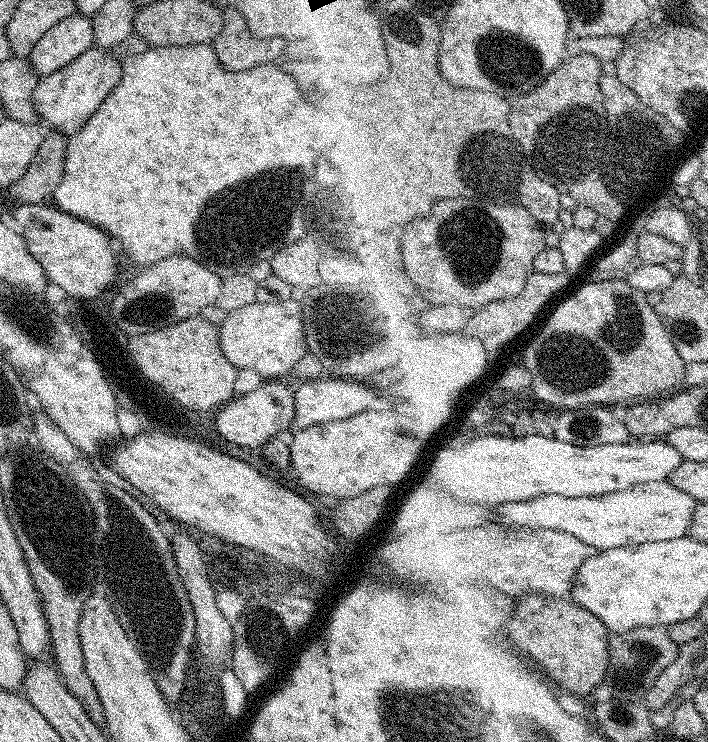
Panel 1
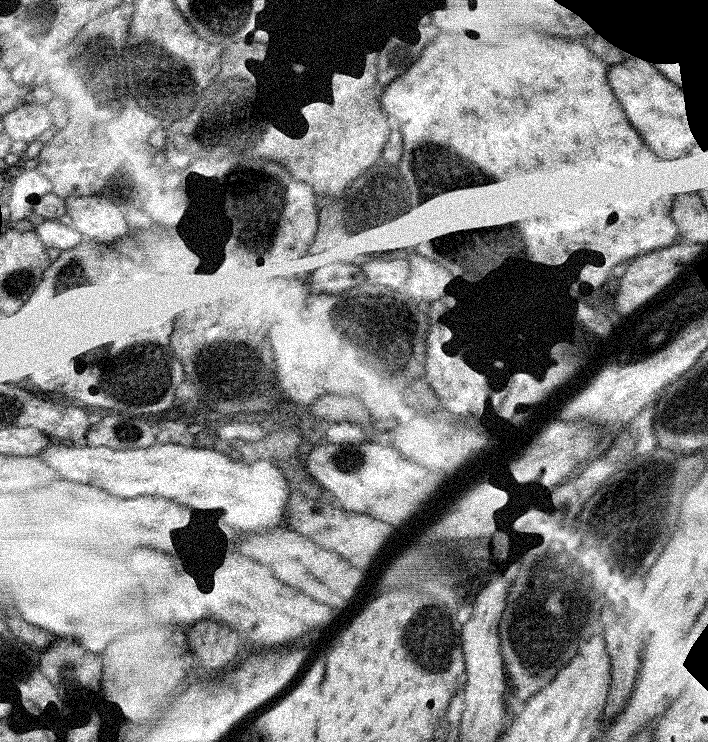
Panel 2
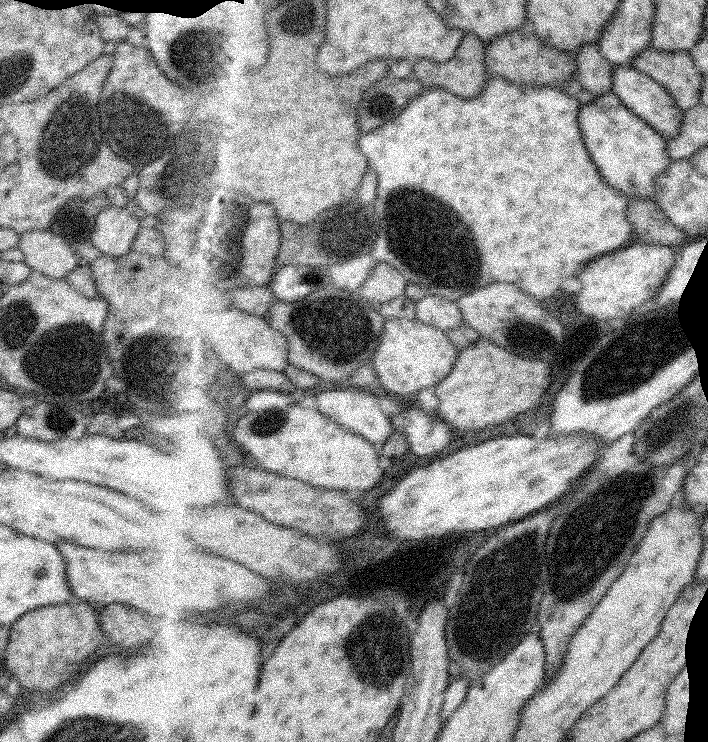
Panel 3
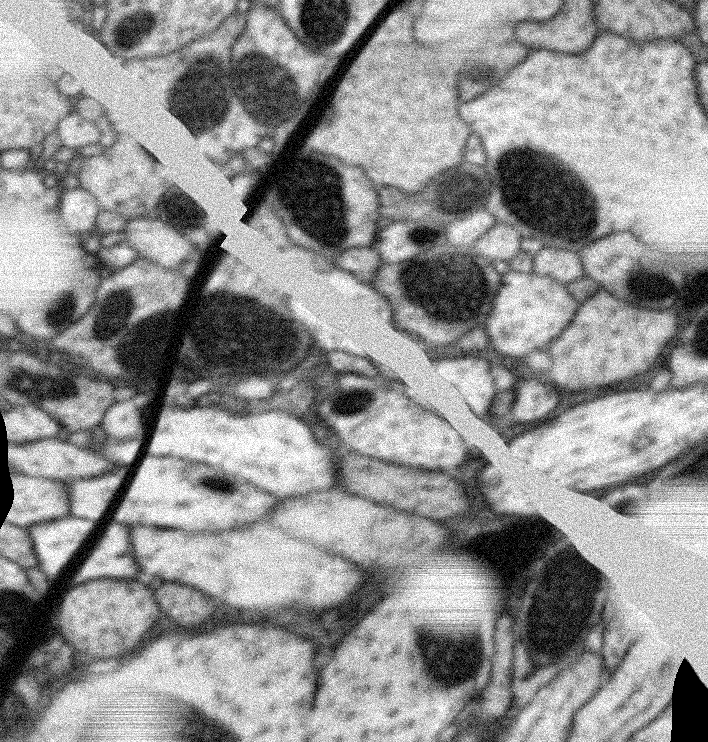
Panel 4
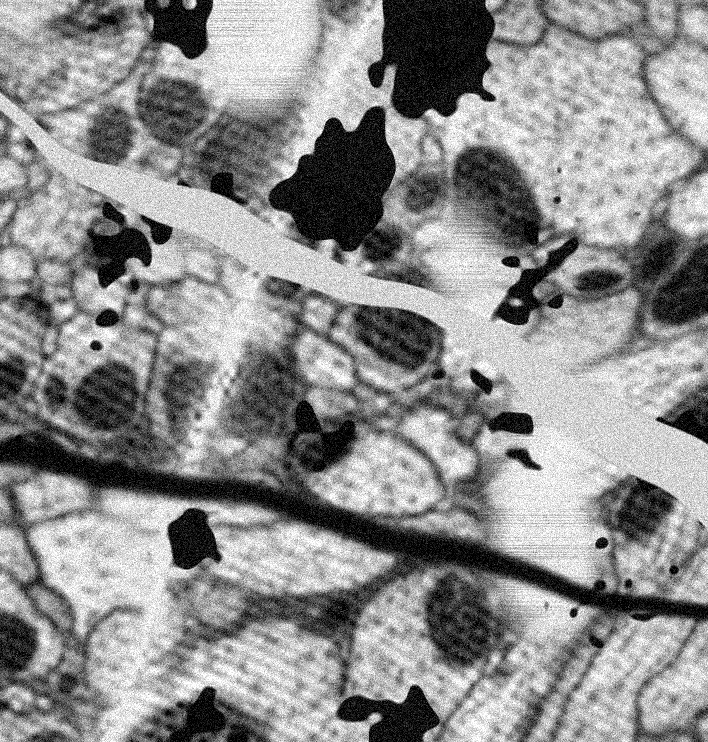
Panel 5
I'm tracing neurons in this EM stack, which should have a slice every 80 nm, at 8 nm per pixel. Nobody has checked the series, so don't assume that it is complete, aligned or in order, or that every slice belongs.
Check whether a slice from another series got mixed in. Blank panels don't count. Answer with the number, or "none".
none

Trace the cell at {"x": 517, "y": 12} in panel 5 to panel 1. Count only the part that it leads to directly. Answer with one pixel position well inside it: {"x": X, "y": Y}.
{"x": 235, "y": 50}

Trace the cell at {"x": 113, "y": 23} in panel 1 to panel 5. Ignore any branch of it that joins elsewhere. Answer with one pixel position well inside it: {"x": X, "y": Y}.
{"x": 662, "y": 17}

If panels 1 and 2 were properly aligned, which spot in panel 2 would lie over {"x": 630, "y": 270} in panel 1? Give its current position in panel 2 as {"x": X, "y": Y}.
{"x": 71, "y": 227}

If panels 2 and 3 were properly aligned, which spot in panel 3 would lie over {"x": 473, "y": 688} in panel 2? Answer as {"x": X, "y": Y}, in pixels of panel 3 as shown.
{"x": 416, "y": 692}

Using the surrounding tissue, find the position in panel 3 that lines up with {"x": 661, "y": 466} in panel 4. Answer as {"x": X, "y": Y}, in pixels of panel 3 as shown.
{"x": 556, "y": 504}

